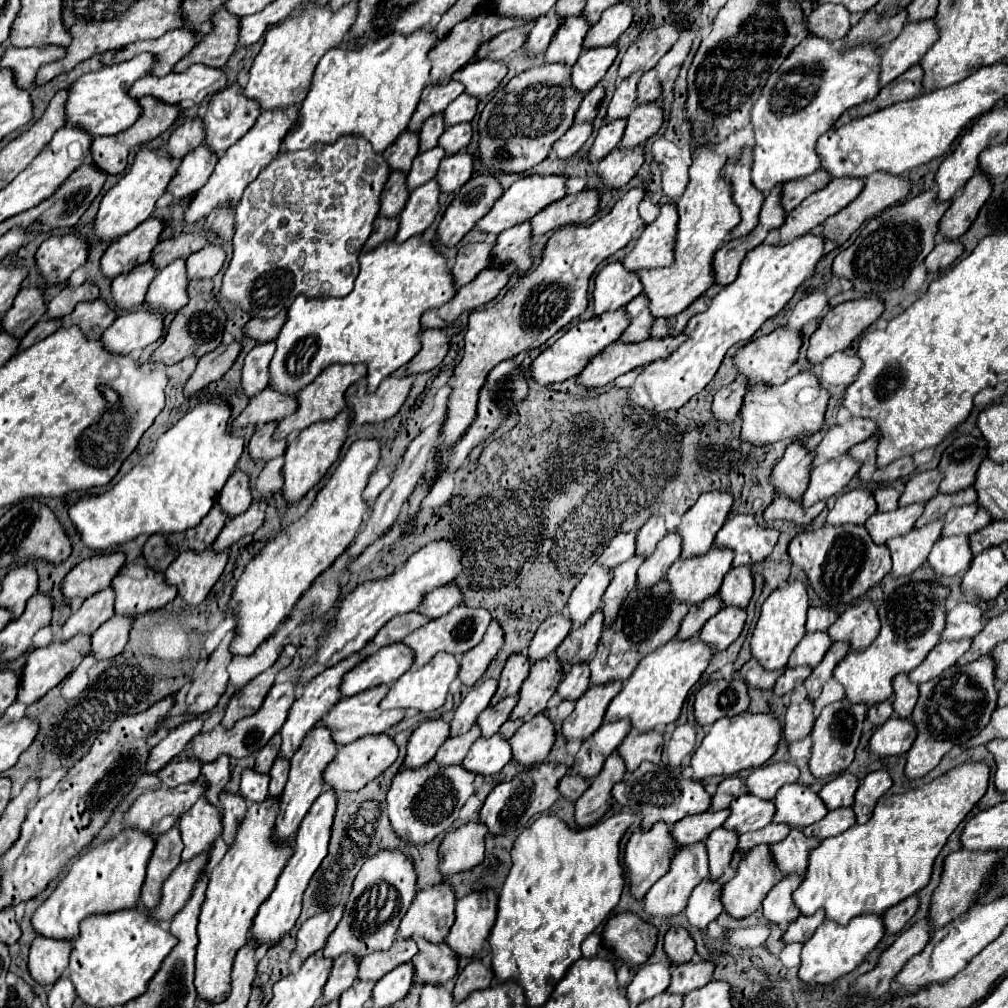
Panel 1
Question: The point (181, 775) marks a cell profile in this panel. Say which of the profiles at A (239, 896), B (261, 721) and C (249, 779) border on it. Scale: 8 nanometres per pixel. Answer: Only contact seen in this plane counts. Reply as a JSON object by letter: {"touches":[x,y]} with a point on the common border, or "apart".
{"A":"apart","B":{"touches":[193,758]},"C":"apart"}

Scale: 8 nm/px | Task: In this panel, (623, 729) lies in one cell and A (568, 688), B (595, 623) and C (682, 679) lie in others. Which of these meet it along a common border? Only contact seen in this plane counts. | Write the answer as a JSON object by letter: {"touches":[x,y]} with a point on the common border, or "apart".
{"A":"apart","B":"apart","C":{"touches":[620,719]}}

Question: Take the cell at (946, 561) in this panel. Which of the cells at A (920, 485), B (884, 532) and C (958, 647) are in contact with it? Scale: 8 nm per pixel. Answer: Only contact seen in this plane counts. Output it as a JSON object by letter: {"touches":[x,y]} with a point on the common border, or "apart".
{"A":"apart","B":"apart","C":"apart"}

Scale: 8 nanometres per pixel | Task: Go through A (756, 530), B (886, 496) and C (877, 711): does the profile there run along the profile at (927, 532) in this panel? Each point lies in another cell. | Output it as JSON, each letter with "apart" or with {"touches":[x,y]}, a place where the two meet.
{"A":"apart","B":"apart","C":"apart"}

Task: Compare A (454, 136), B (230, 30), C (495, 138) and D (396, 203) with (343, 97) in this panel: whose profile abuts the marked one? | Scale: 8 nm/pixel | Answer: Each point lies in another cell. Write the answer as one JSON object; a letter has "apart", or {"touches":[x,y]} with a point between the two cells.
{"A":"apart","B":"apart","C":"apart","D":"apart"}

